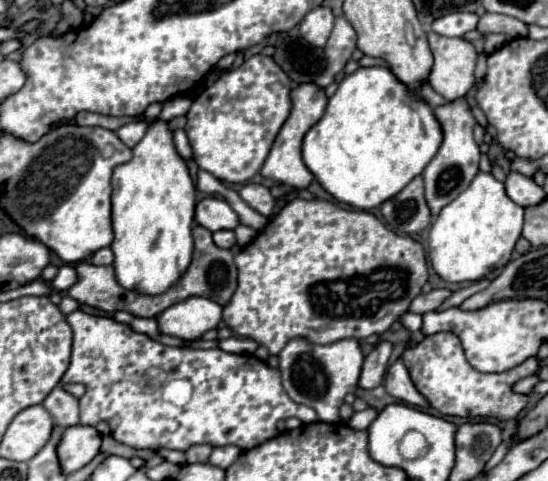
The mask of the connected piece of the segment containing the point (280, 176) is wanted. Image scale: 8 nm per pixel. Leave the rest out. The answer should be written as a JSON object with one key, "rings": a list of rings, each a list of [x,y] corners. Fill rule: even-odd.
{"rings":[[[301,84],[299,88],[295,88],[291,92],[291,100],[293,100],[293,110],[291,110],[287,122],[283,124],[283,128],[279,130],[279,134],[275,138],[275,144],[273,144],[265,164],[261,168],[261,176],[275,180],[275,182],[281,182],[281,184],[287,184],[295,190],[305,190],[313,182],[313,174],[303,164],[301,142],[303,142],[303,136],[309,132],[309,128],[313,124],[317,124],[319,118],[323,116],[323,110],[327,106],[327,96],[325,96],[325,90],[317,88],[315,84]]]}

